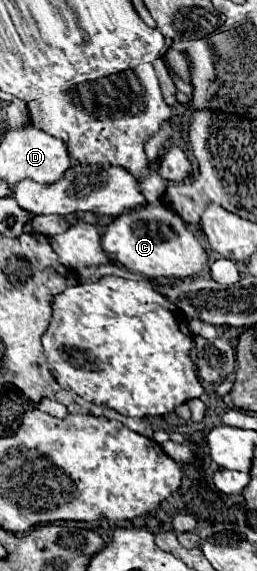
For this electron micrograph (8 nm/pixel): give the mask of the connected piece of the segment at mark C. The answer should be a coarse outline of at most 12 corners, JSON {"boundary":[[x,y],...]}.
{"boundary":[[162,204],[116,216],[102,248],[132,274],[182,280],[208,266]]}

